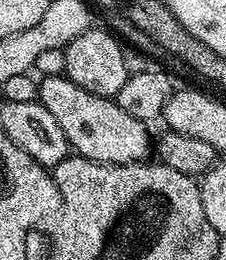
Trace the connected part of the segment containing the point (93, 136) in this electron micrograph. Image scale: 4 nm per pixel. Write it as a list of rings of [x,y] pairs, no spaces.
[[[67,76],[41,77],[38,82],[38,100],[58,120],[58,128],[66,136],[69,147],[79,157],[106,164],[130,164],[143,162],[149,157],[154,142],[148,139],[149,127],[140,118],[130,116],[110,98],[94,96],[86,88],[78,88]]]

